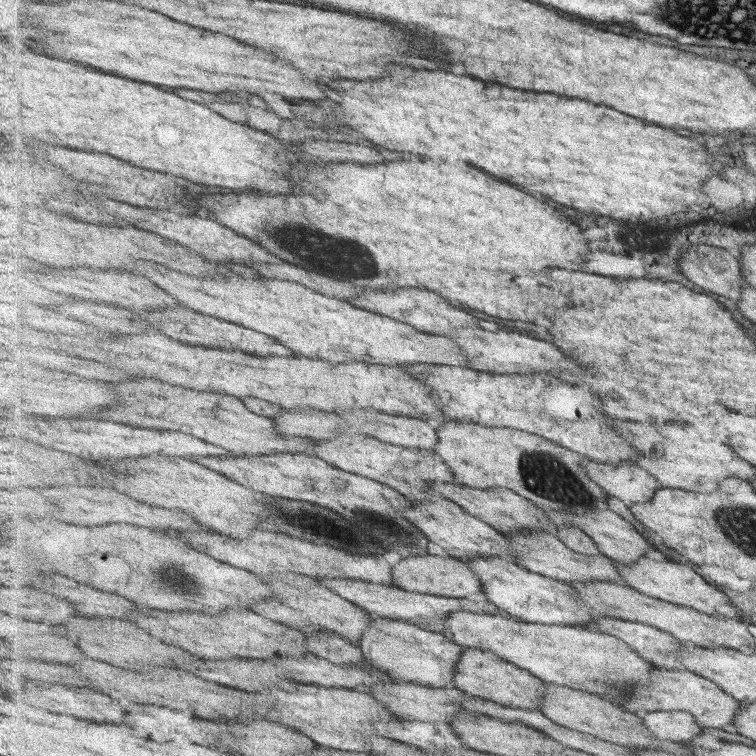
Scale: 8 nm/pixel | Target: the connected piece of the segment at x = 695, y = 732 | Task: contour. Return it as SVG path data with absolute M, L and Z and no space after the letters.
M655 711L642 716L649 730L663 740L694 741L702 732L706 732L690 712Z

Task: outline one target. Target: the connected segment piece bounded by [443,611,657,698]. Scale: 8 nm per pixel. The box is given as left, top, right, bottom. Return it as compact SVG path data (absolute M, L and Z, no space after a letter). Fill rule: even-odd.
M459 611L448 614L445 619L443 634L448 639L463 645L467 649L483 649L496 652L503 660L508 660L535 676L559 686L569 686L577 690L591 692L600 696L616 696L622 698L636 684L647 685L652 680L652 670L655 664L643 658L624 640L610 634L592 631L587 626L561 626L560 624L537 624L521 619L507 617L503 614L477 614L469 611Z

